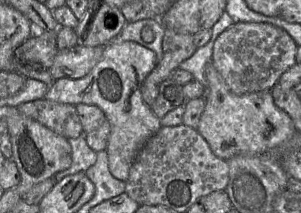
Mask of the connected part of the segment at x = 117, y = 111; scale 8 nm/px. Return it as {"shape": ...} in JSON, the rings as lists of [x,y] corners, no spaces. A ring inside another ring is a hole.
{"shape":[[[112,41],[105,46],[101,59],[83,78],[68,77],[54,80],[48,88],[45,99],[59,103],[78,105],[93,104],[104,112],[110,123],[111,132],[106,148],[111,174],[126,181],[133,161],[143,145],[162,127],[160,119],[152,112],[142,98],[141,86],[145,78],[157,65],[154,51],[134,42]]]}

